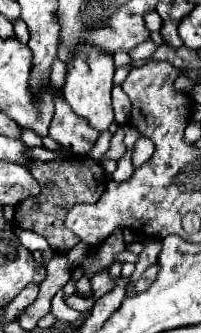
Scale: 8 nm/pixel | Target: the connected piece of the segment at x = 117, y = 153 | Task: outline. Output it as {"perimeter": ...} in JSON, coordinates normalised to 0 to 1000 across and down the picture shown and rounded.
{"perimeter":[[[587,387],[557,411],[557,429],[547,429],[547,447],[507,465],[507,483],[517,477],[557,477],[557,483],[587,483],[607,465],[627,459],[627,435],[617,435],[617,399],[607,387]]]}

